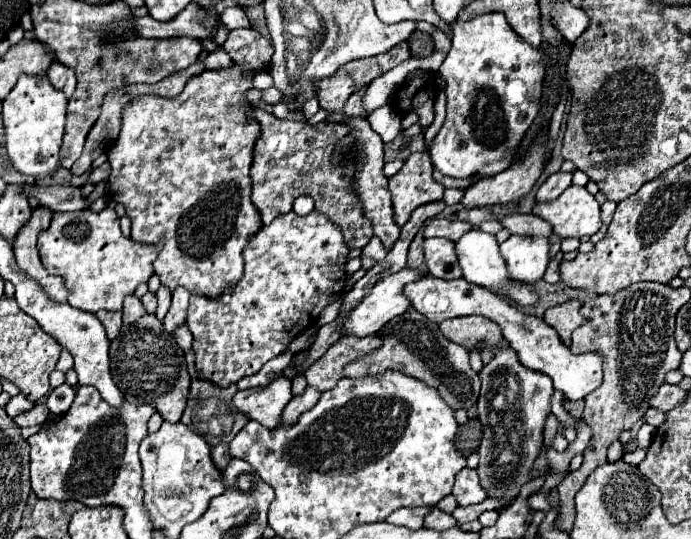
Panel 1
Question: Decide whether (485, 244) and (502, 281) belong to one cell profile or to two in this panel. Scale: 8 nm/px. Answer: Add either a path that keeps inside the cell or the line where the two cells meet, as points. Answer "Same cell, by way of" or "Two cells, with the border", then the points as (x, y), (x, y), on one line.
Same cell, by way of (488, 272)

